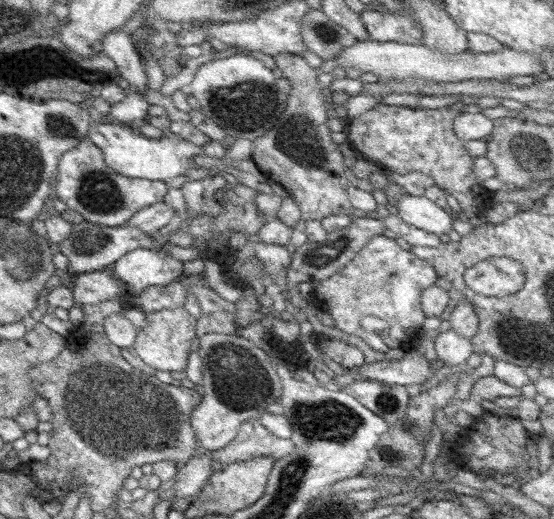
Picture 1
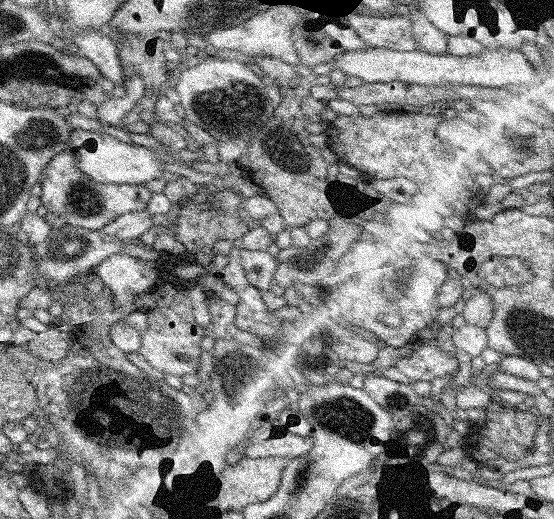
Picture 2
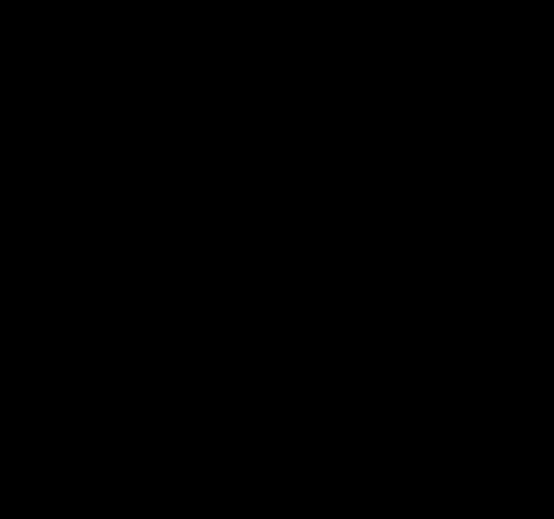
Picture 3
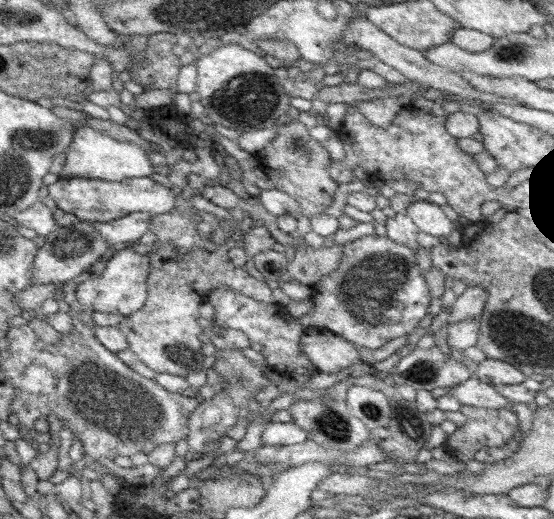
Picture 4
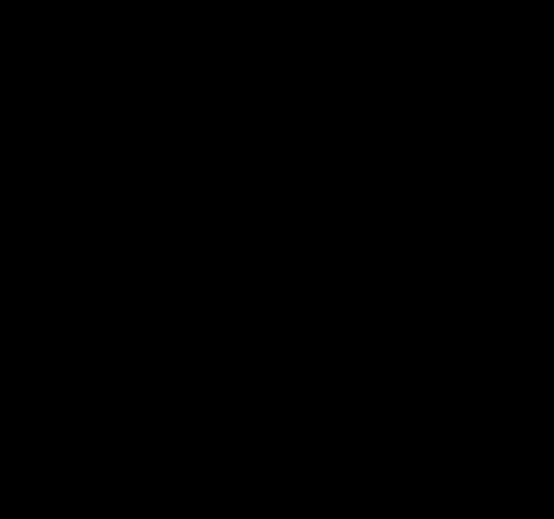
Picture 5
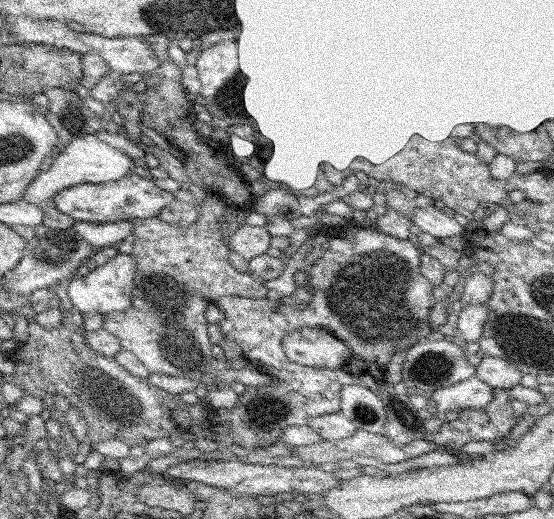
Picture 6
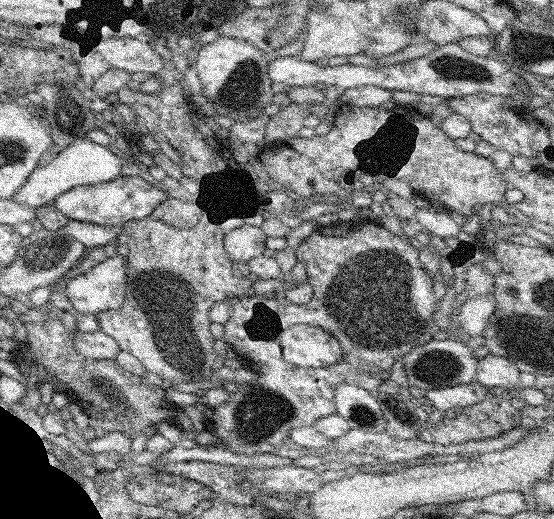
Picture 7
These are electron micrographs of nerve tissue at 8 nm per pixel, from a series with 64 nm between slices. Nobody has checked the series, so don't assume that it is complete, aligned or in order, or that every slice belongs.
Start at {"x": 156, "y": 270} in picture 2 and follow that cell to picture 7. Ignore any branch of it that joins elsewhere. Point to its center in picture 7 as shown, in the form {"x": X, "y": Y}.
{"x": 103, "y": 287}

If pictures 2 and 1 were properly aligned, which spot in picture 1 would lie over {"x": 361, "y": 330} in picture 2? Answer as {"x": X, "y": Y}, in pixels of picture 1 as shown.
{"x": 347, "y": 335}

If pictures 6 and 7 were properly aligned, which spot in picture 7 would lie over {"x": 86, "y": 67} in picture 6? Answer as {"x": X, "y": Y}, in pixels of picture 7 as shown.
{"x": 86, "y": 67}

